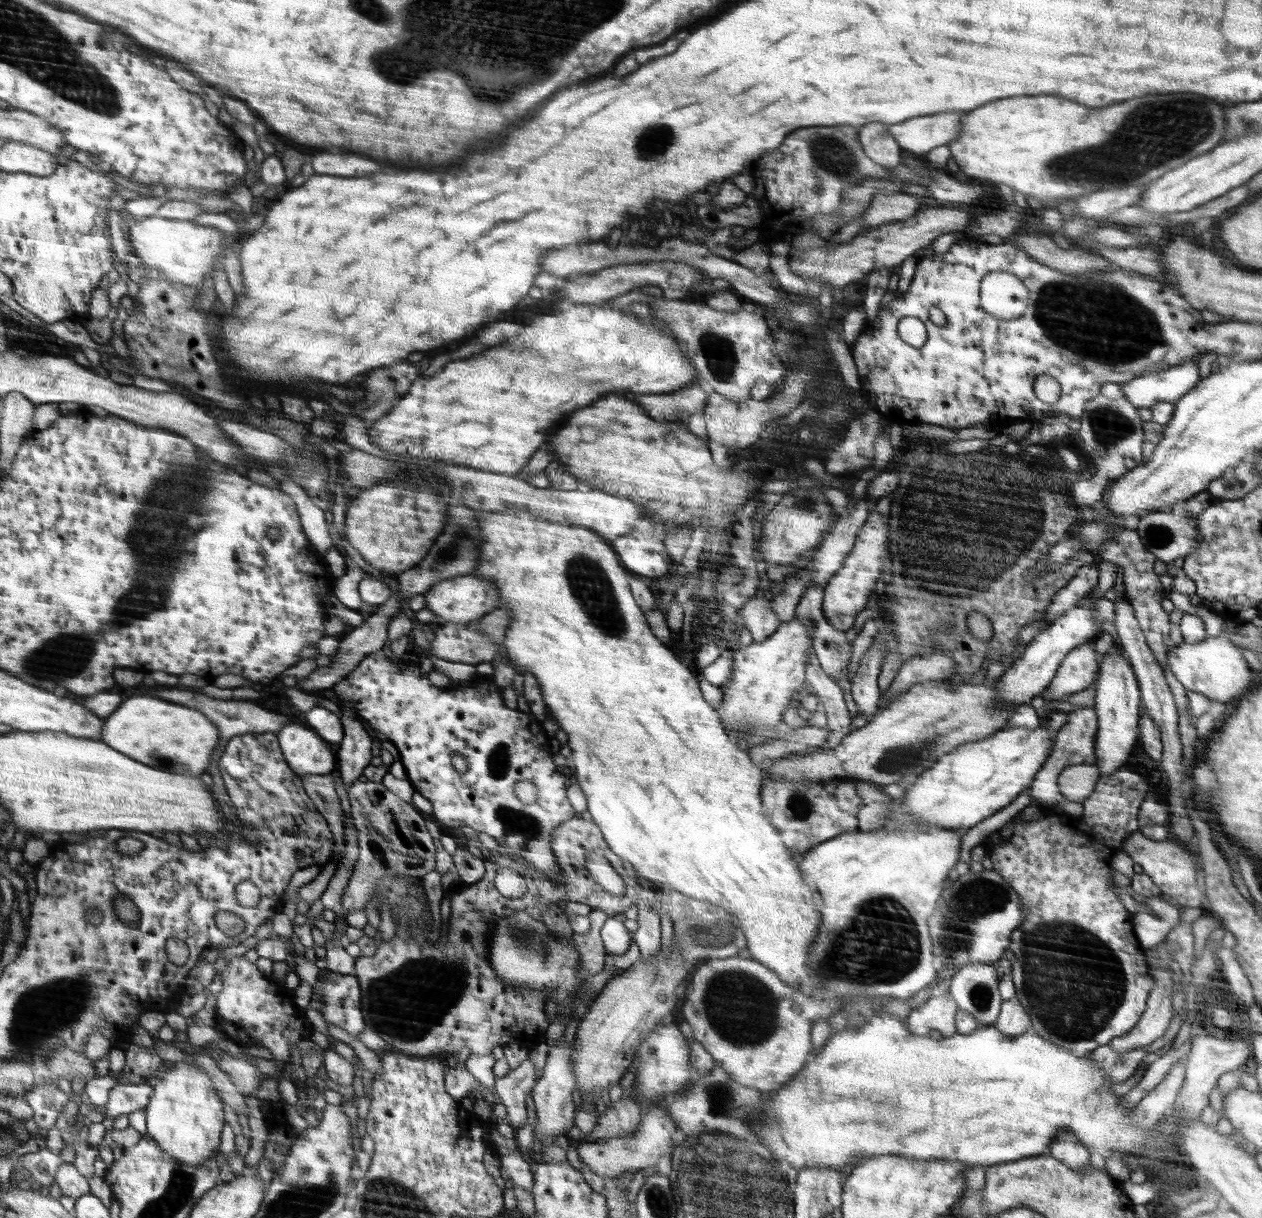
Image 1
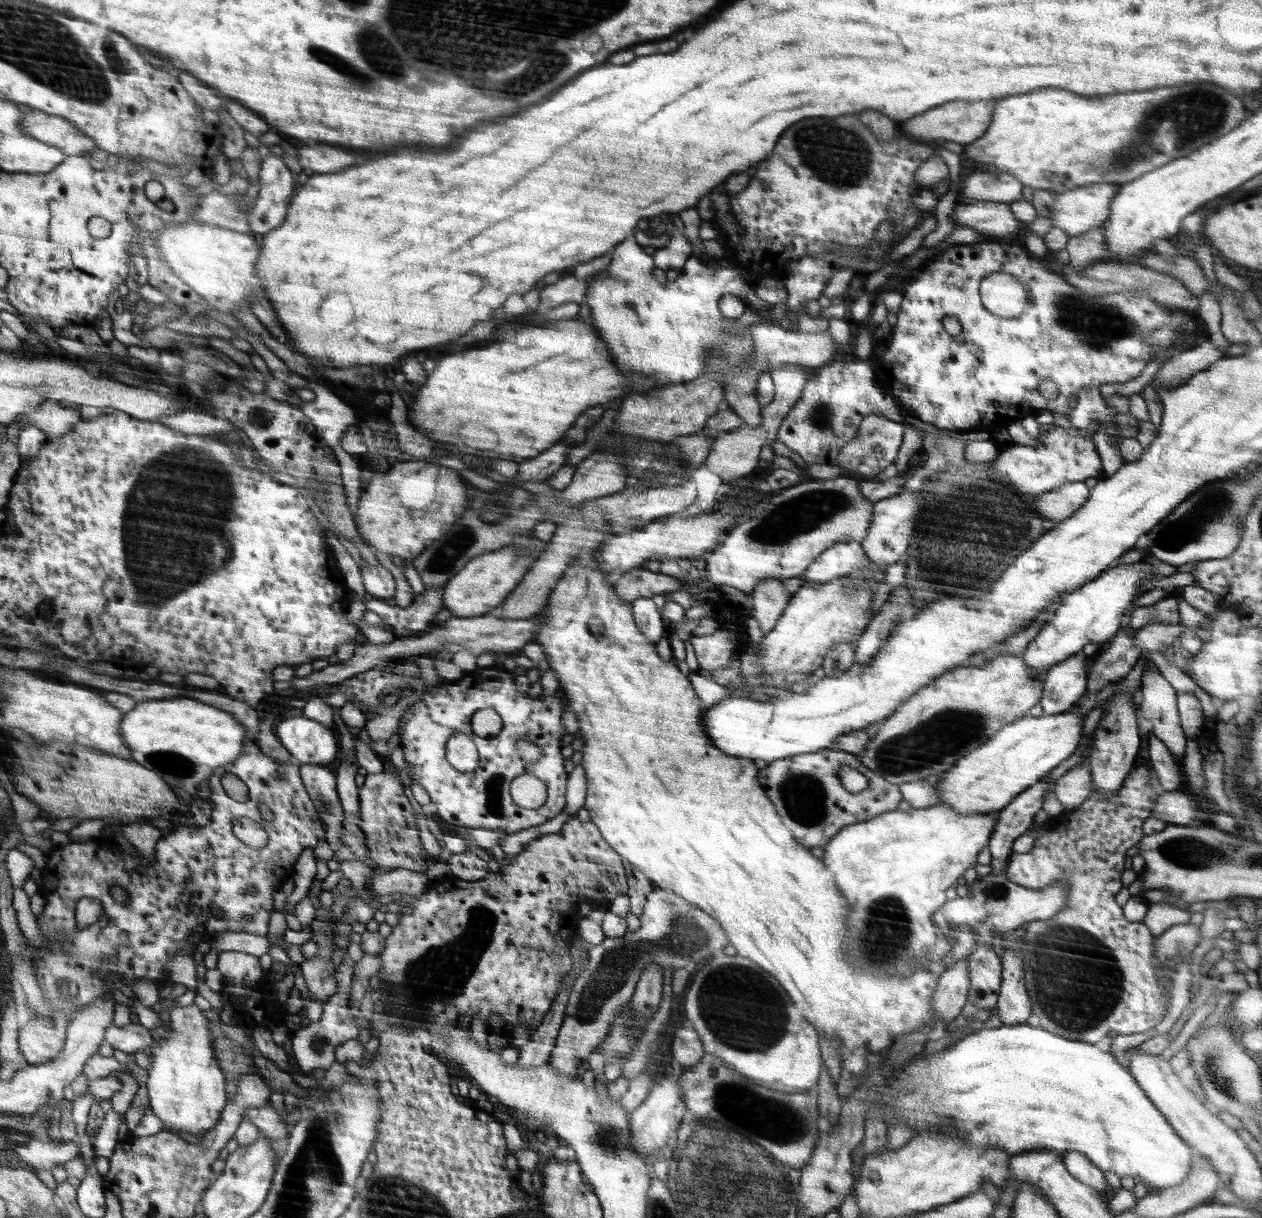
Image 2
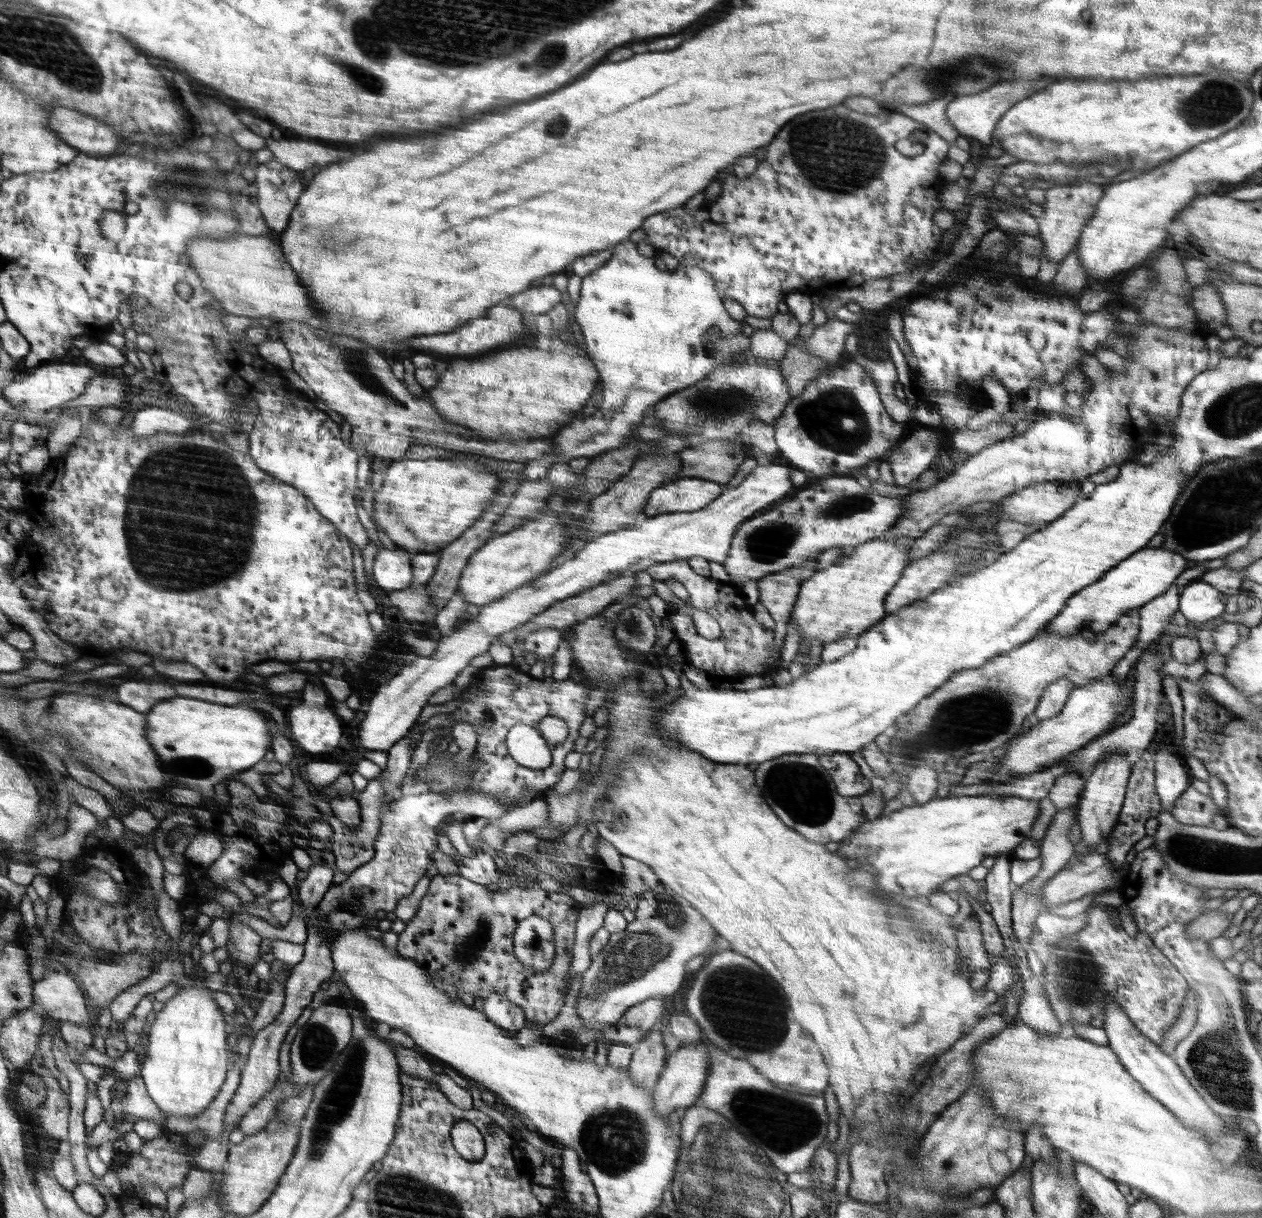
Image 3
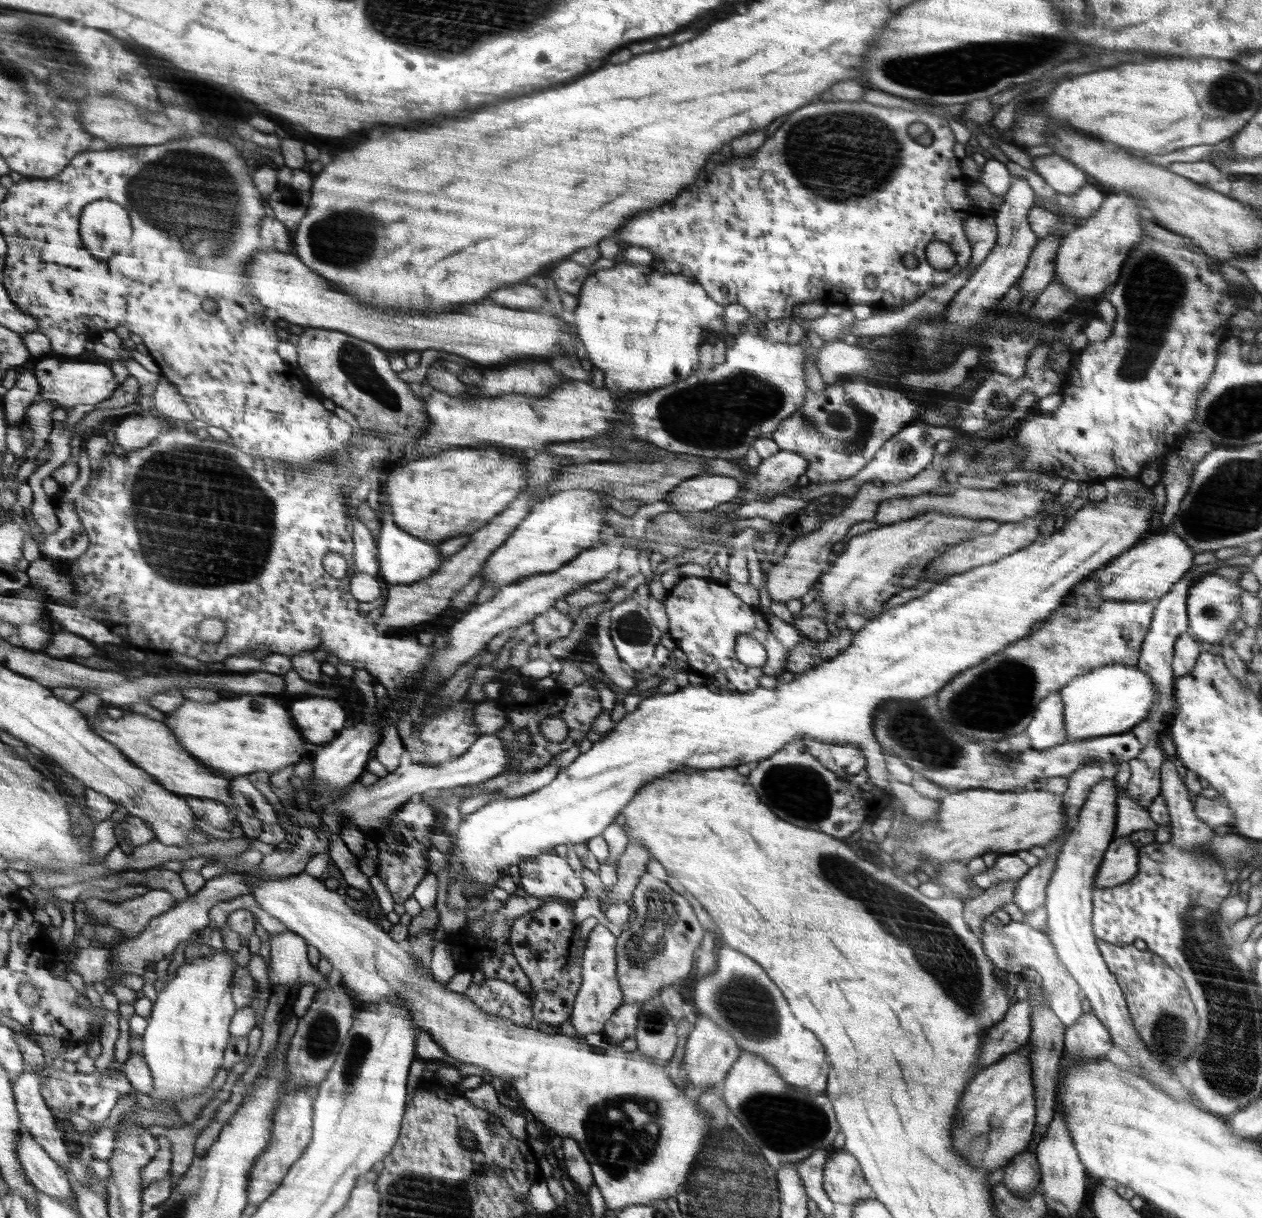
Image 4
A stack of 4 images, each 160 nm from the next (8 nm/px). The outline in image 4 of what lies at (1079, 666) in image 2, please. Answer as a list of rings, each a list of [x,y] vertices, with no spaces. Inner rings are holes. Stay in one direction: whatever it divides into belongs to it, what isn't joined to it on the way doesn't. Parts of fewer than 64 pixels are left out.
[[[1059,690],[1052,691],[1038,704],[1026,732],[1030,735],[1031,748],[1037,751],[1057,747],[1067,741],[1065,705]]]

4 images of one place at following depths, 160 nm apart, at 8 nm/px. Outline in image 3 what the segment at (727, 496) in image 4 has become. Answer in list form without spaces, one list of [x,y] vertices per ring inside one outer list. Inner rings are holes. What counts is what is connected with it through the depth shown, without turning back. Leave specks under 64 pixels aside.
[[[689,476],[684,479],[663,484],[656,488],[643,508],[643,517],[654,517],[661,514],[690,511],[694,512],[708,506],[722,492],[722,486],[716,481]]]

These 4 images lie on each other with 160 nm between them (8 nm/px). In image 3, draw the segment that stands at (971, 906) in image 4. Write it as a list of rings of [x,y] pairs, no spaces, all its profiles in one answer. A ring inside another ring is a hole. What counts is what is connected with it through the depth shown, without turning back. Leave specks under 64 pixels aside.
[[[970,916],[960,925],[960,935],[957,939],[960,946],[960,957],[966,971],[974,973],[978,969],[989,969],[991,964],[982,944],[982,930],[979,916]]]

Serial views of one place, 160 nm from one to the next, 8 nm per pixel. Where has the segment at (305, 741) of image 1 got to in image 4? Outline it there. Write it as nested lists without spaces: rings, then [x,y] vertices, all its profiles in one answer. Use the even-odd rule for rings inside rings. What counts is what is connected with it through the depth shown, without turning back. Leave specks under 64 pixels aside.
[[[304,698],[288,704],[296,728],[307,742],[325,744],[341,734],[346,722],[344,706],[330,698]]]

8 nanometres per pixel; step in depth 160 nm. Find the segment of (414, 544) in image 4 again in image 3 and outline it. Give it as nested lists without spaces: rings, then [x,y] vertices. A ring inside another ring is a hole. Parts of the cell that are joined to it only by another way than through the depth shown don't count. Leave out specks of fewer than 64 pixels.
[[[394,545],[394,550],[380,550],[373,563],[373,580],[388,595],[408,589],[413,577],[411,564],[415,554]]]

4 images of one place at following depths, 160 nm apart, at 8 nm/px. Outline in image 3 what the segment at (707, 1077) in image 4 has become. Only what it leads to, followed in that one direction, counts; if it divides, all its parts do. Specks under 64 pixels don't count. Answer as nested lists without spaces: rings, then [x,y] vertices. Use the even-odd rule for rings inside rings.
[[[703,1040],[698,1045],[680,1047],[666,1061],[665,1071],[661,1072],[656,1086],[652,1088],[653,1110],[659,1116],[668,1116],[678,1108],[687,1109],[700,1099],[709,1069],[709,1050],[705,1043],[706,1040]]]

